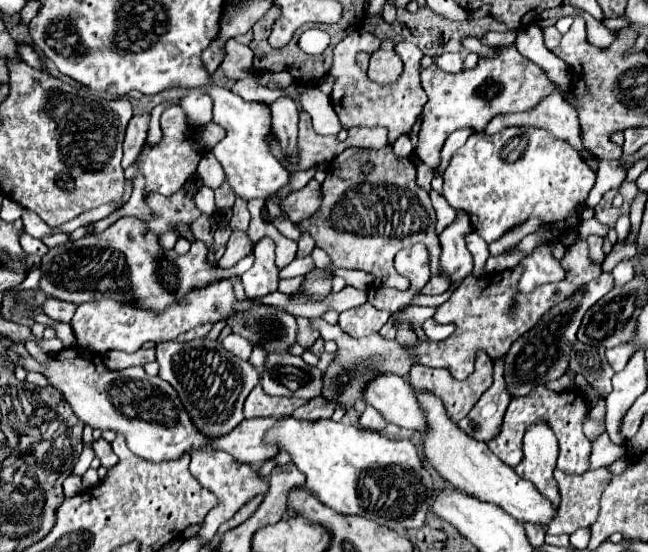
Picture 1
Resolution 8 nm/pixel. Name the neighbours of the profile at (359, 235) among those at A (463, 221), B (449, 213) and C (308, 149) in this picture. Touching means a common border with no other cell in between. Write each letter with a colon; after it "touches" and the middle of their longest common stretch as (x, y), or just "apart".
A: touches (439, 260)
B: touches (435, 213)
C: touches (336, 155)

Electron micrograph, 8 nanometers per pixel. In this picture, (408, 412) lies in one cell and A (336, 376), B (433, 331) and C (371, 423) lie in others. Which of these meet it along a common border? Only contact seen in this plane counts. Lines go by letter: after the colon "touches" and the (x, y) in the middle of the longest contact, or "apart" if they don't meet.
A: touches (369, 384)
B: apart
C: touches (378, 411)

